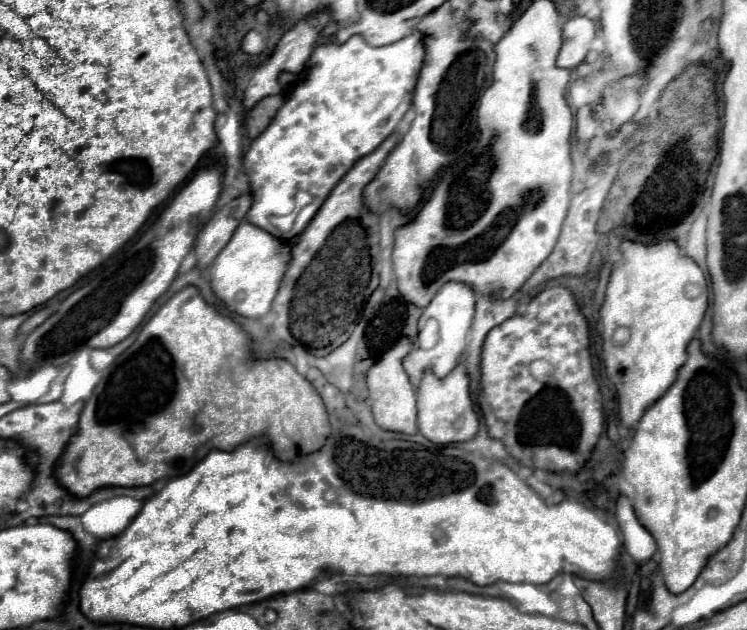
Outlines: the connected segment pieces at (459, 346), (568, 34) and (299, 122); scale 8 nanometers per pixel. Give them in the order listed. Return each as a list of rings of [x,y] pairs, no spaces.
[[[463,283],[443,285],[441,291],[433,297],[433,301],[423,309],[421,317],[433,317],[439,327],[437,327],[435,347],[421,349],[419,345],[415,345],[415,349],[405,359],[405,371],[415,387],[421,383],[421,377],[427,369],[433,371],[437,377],[445,377],[459,365],[461,355],[465,353],[465,347],[467,347],[467,331],[471,327],[473,313],[475,313],[475,293],[469,285],[463,285]]]
[[[575,15],[563,25],[563,47],[557,57],[557,67],[575,71],[575,67],[587,57],[589,45],[595,39],[595,23],[587,17]]]
[[[413,31],[411,35],[399,39],[397,43],[385,45],[385,47],[373,47],[365,43],[361,35],[353,35],[345,43],[323,43],[315,47],[313,55],[309,57],[307,67],[311,71],[307,77],[291,91],[289,99],[283,103],[283,107],[277,111],[269,127],[253,139],[247,155],[245,155],[245,173],[251,183],[251,209],[247,213],[247,221],[269,231],[271,235],[287,241],[287,235],[283,235],[277,227],[271,225],[269,217],[275,215],[273,211],[285,211],[291,213],[293,209],[293,197],[299,189],[307,189],[307,193],[313,195],[315,205],[319,207],[331,189],[341,181],[341,177],[365,155],[375,151],[389,133],[395,131],[399,119],[403,117],[401,107],[411,107],[413,87],[419,79],[419,71],[423,67],[425,47],[423,47],[423,35]]]

